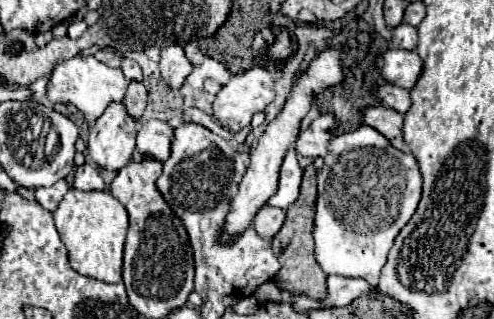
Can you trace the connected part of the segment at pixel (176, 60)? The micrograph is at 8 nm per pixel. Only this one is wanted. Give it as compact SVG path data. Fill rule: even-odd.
M173 44L173 46L167 46L161 50L161 62L159 62L159 68L161 68L161 76L163 80L171 86L171 88L181 88L185 78L191 74L193 66L191 62L187 60L183 48L179 44Z

